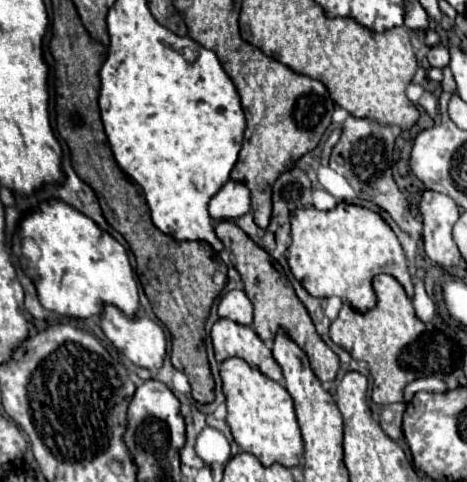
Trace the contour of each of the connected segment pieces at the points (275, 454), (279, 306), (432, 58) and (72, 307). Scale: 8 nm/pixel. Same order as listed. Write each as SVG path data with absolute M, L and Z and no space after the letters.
M242 358L224 360L220 364L220 378L228 406L226 422L240 450L254 454L262 466L298 466L304 454L304 444L290 394L278 382L266 378L260 370L248 366Z
M222 220L218 222L218 226L214 228L216 236L222 240L224 250L230 254L230 260L234 264L234 268L240 272L242 282L244 282L244 290L246 296L252 300L254 304L254 330L256 334L262 338L262 342L272 342L278 330L284 330L286 336L296 342L310 360L310 366L316 374L316 378L320 382L330 382L336 378L338 372L338 356L322 342L322 338L316 334L314 324L304 308L304 304L296 298L292 286L288 284L286 278L282 278L282 274L274 268L272 258L260 248L256 246L234 222L230 220Z
M432 46L432 48L428 50L426 58L428 58L430 66L442 68L442 66L446 66L446 64L450 62L450 52L448 52L446 46Z
M48 198L44 204L38 204L38 212L30 212L20 220L16 236L32 238L42 250L40 260L32 264L20 254L20 244L12 244L12 254L30 272L40 304L46 310L74 318L90 318L98 316L104 304L114 304L132 318L138 314L138 286L124 246L100 230L92 218L78 214L74 206L66 206L60 198Z

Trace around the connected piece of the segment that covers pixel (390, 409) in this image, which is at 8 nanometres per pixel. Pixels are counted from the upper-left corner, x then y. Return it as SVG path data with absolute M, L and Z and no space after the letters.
M388 404L380 410L380 426L382 430L392 438L392 440L400 440L402 438L402 414L404 414L404 404Z

